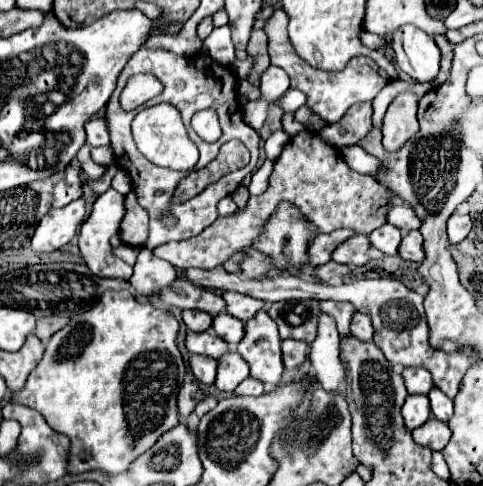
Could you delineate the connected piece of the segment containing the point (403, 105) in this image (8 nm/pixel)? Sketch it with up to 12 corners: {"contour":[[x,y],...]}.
{"contour":[[400,92],[388,106],[382,144],[400,148],[418,132],[418,96]]}

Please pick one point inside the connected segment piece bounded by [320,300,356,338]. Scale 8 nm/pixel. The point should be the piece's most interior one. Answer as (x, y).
(341, 313)

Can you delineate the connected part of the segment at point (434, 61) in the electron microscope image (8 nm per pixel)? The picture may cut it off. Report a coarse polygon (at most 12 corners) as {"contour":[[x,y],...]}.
{"contour":[[400,26],[390,42],[396,66],[432,82],[440,50],[418,26]]}

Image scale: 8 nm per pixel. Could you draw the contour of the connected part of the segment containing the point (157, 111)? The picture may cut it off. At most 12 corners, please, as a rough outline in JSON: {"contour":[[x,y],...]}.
{"contour":[[170,104],[140,110],[138,150],[158,166],[192,170],[198,148]]}

